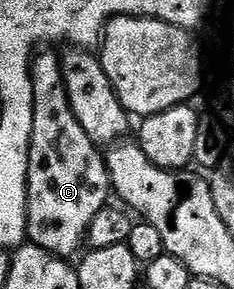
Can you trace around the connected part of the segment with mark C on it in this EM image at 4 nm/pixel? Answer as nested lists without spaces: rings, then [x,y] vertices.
[[[33,64],[30,84],[32,134],[28,147],[27,240],[47,253],[68,259],[79,245],[85,244],[94,215],[109,204],[108,167],[96,142],[86,135],[68,106],[59,64]]]

